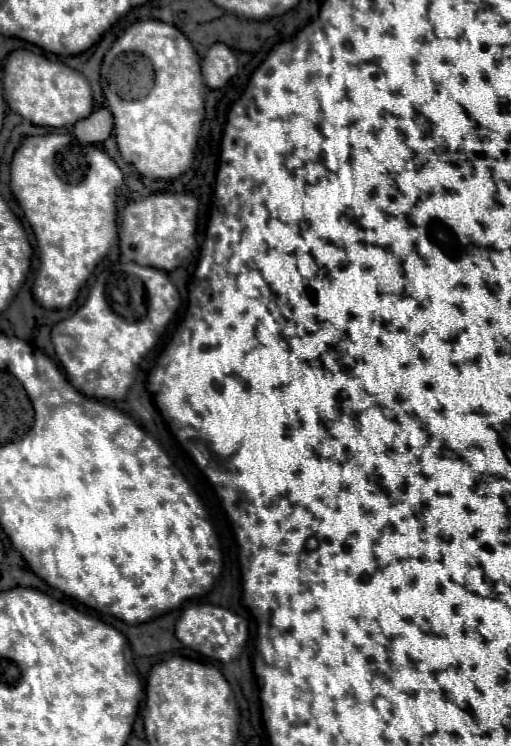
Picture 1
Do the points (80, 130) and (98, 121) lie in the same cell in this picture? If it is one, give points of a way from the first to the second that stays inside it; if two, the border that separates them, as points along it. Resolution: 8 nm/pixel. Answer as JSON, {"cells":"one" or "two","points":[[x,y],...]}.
{"cells":"one","points":[[92,130]]}

